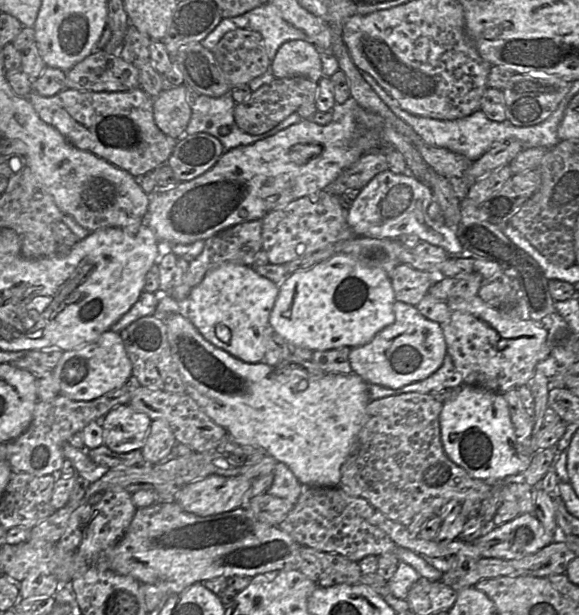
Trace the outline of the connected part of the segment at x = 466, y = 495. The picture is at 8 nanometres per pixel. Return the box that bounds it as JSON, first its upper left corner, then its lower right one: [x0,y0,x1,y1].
[339,393,492,527]

